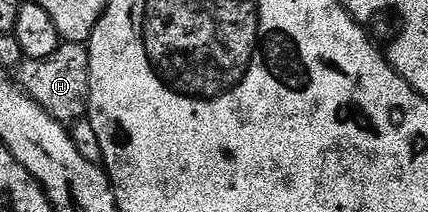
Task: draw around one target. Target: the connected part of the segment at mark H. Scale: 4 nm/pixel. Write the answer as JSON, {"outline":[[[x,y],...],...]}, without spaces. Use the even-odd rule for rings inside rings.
{"outline":[[[63,42],[53,54],[49,54],[49,58],[24,59],[17,69],[17,80],[28,96],[64,125],[70,126],[76,120],[82,120],[87,116],[87,95],[89,94],[87,44]]]}

